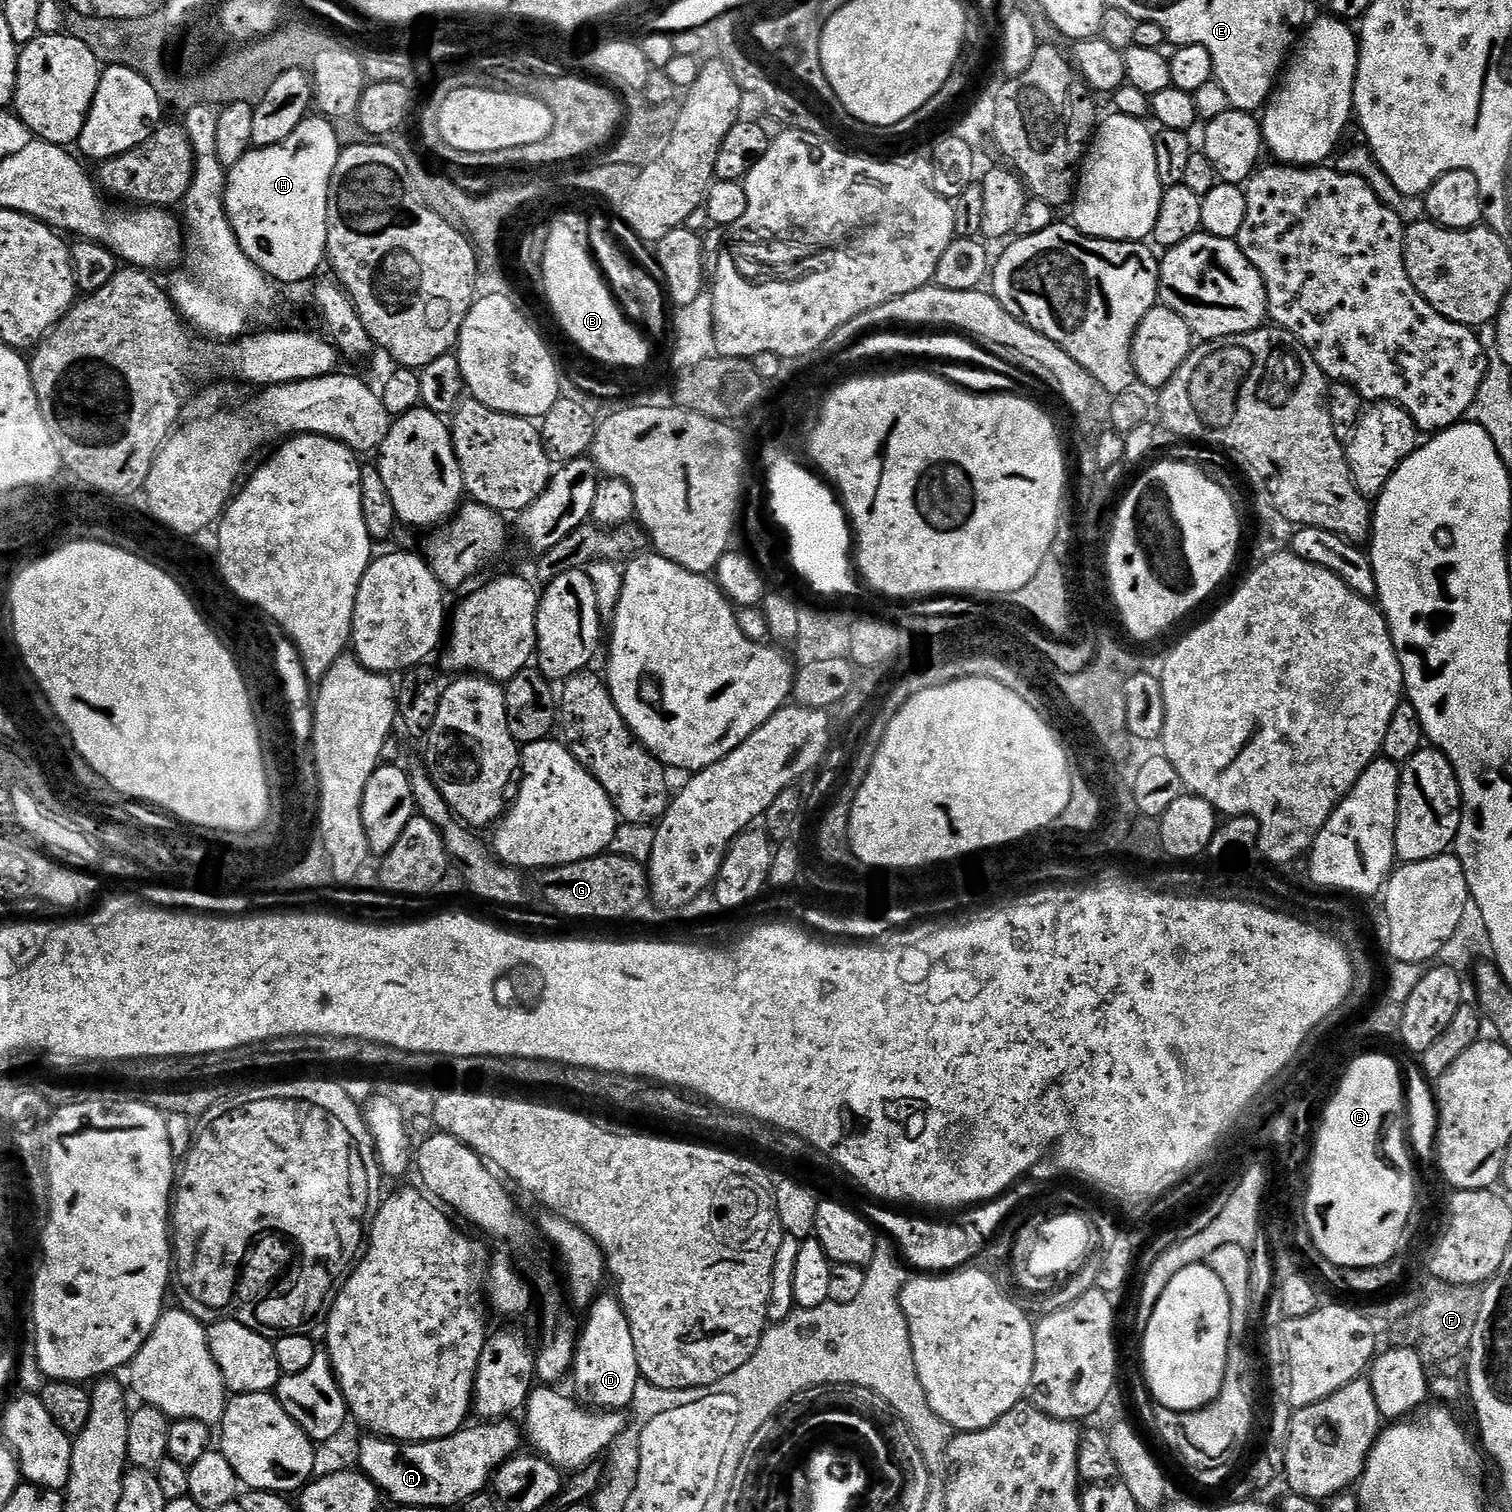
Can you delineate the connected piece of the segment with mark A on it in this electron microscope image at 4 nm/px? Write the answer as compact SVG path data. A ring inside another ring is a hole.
M511 1419L495 1422L477 1423L477 1428L465 1426L460 1431L437 1440L423 1440L417 1444L406 1444L399 1440L387 1440L384 1436L371 1434L361 1435L360 1449L356 1456L360 1459L359 1471L370 1477L385 1497L388 1496L396 1504L405 1504L408 1508L452 1508L463 1505L474 1494L485 1491L500 1465L506 1463L511 1456L521 1451L522 1432L512 1425Z

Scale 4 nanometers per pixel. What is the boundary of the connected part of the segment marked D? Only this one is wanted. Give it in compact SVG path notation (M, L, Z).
M597 1295L596 1299L588 1305L586 1309L588 1321L585 1324L583 1321L582 1327L579 1329L576 1353L574 1354L574 1362L570 1373L573 1388L571 1391L574 1393L575 1399L589 1409L624 1410L631 1405L635 1387L638 1386L642 1377L638 1370L638 1358L634 1354L634 1338L630 1335L630 1322L626 1318L624 1308L615 1295L604 1295Z

